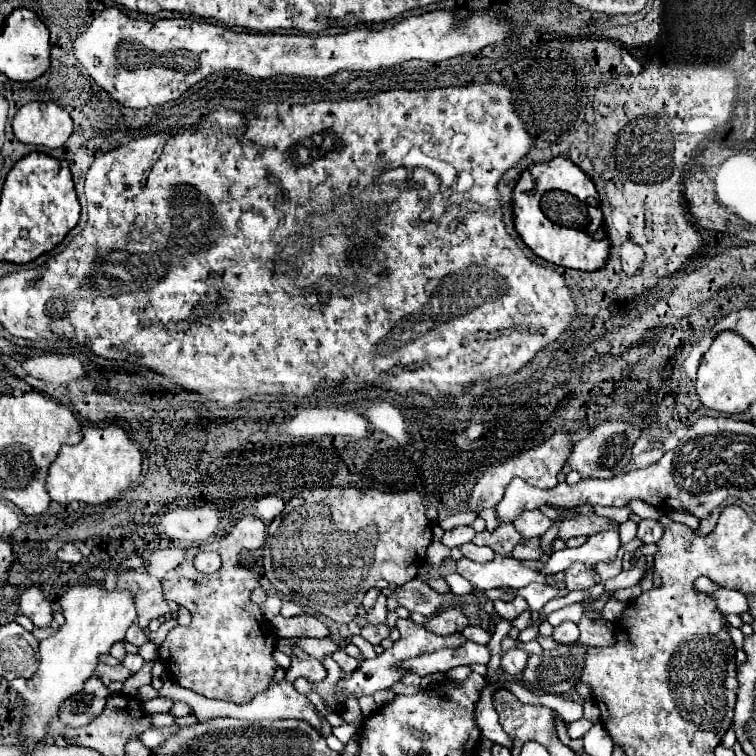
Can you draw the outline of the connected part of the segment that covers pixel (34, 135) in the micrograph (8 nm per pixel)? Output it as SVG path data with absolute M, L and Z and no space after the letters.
M26 103L18 109L12 129L18 141L42 147L62 147L72 135L72 119L56 103Z

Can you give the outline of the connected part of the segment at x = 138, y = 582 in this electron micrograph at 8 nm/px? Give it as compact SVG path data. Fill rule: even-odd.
M136 571L118 573L118 589L126 589L132 593L138 611L138 625L142 629L146 629L152 619L170 613L170 607L164 601L160 580L152 578L147 573Z

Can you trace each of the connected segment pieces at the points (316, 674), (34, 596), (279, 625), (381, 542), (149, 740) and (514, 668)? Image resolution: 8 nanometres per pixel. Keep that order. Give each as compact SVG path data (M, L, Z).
M288 653L292 659L292 667L286 671L286 679L294 683L298 677L306 677L310 683L320 683L326 677L326 669L316 659L298 659L294 653Z
M26 587L26 591L20 597L20 609L22 613L32 619L34 627L50 627L52 625L52 607L44 599L42 591L38 587Z
M278 615L270 623L272 623L278 637L316 637L316 639L322 639L322 637L330 635L328 627L310 615L298 615L298 617L290 617L290 619Z
M352 487L308 489L302 495L292 497L282 515L270 523L262 547L264 575L286 599L298 603L308 613L322 613L338 623L352 623L358 617L358 607L366 591L376 587L378 581L388 581L400 587L412 581L426 565L426 547L432 541L432 527L424 511L426 507L416 491L382 493L376 489Z
M174 725L174 727L164 727L164 729L156 729L156 727L152 727L152 729L148 729L148 731L144 731L142 735L140 735L140 741L142 741L142 745L148 745L150 749L154 749L154 745L158 745L160 741L164 741L170 733L174 733L178 729L178 725Z
M512 647L510 651L504 653L502 657L502 663L500 663L500 669L512 677L520 675L524 671L524 665L528 661L528 653L522 649L522 647Z

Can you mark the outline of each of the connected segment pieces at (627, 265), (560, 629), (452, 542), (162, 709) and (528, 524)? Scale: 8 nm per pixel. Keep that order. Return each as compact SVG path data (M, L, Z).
M626 241L622 245L622 269L628 277L632 277L638 269L640 269L640 261L644 261L644 251L632 243L632 241Z
M564 621L554 629L554 639L558 643L568 643L570 645L570 643L576 643L578 637L580 637L580 631L578 631L576 623L572 623L572 621Z
M456 527L452 531L446 531L444 537L442 537L442 543L446 547L458 547L458 545L464 545L464 543L470 543L472 537L476 535L476 531L472 527Z
M156 697L156 699L150 699L150 701L144 701L144 709L154 715L154 713L168 713L172 709L174 701L168 699L168 697Z
M534 509L534 511L524 511L524 513L514 521L516 531L518 531L524 539L532 539L532 537L544 535L550 525L552 525L552 521L550 521L546 515L542 515L538 509Z

